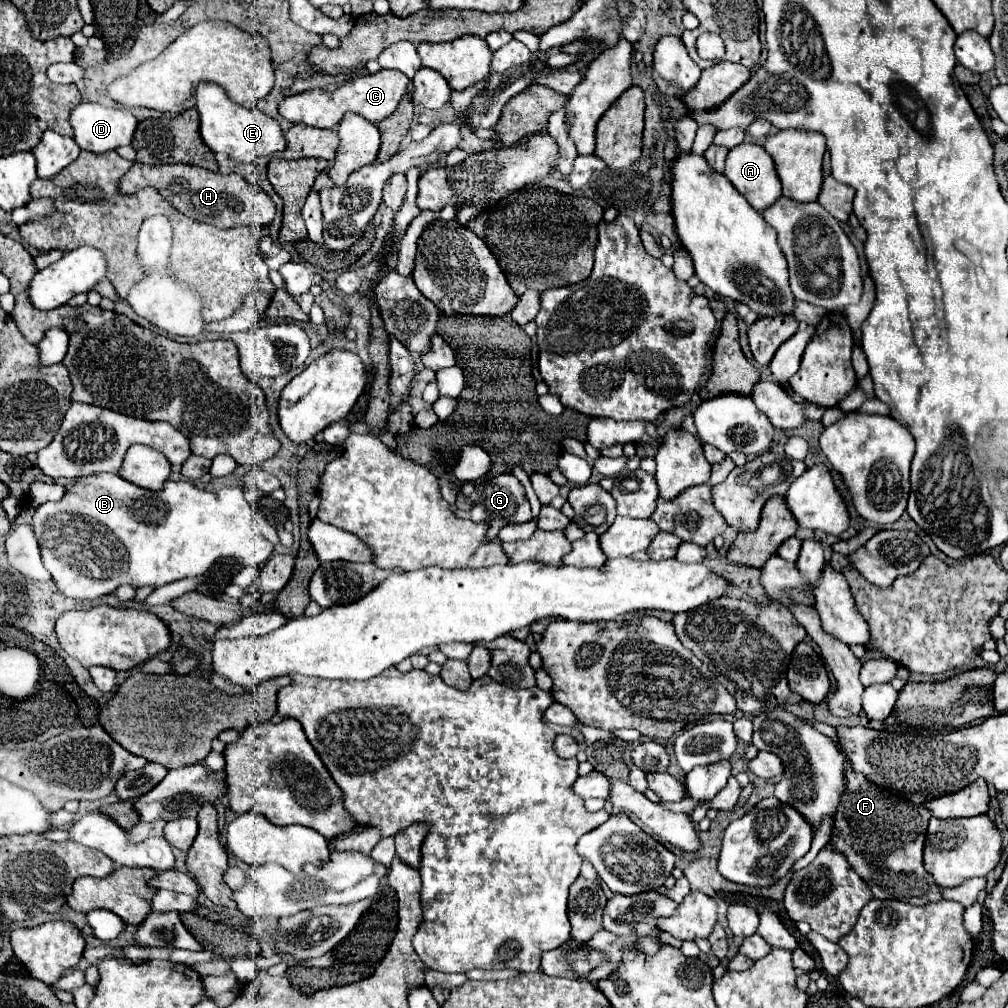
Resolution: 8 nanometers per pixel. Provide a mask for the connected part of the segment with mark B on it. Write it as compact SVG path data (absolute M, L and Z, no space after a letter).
M91 474L91 476L81 476L77 478L71 486L65 488L65 494L59 502L45 502L37 508L35 516L33 516L33 532L35 538L39 542L41 548L41 556L43 556L43 564L45 568L51 572L55 586L65 594L71 596L75 600L93 600L105 594L115 592L121 584L131 584L135 588L141 586L163 586L169 584L173 580L181 580L187 576L199 576L205 574L209 570L209 566L217 560L217 558L235 558L235 560L257 560L257 566L261 566L263 562L267 562L273 554L273 544L269 540L265 540L261 536L261 532L255 528L253 524L253 506L245 500L245 492L239 486L231 486L231 488L223 488L219 492L207 492L201 490L189 482L165 482L165 488L161 492L151 492L145 488L139 488L135 484L129 484L127 480L123 480L119 474Z

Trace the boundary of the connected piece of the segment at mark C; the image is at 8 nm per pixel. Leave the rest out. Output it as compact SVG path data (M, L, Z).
M379 70L377 74L353 78L351 82L339 86L337 90L307 90L303 94L289 96L279 104L279 114L293 124L301 122L313 128L335 128L345 112L361 114L369 122L381 122L397 110L399 100L403 98L405 92L409 92L409 86L411 82L403 72Z

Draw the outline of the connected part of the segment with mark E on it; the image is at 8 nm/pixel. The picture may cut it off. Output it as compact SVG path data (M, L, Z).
M199 82L195 90L197 110L201 116L201 138L213 150L227 154L237 162L255 162L259 156L273 156L285 150L281 126L259 108L245 108L227 98L227 92L211 82Z

